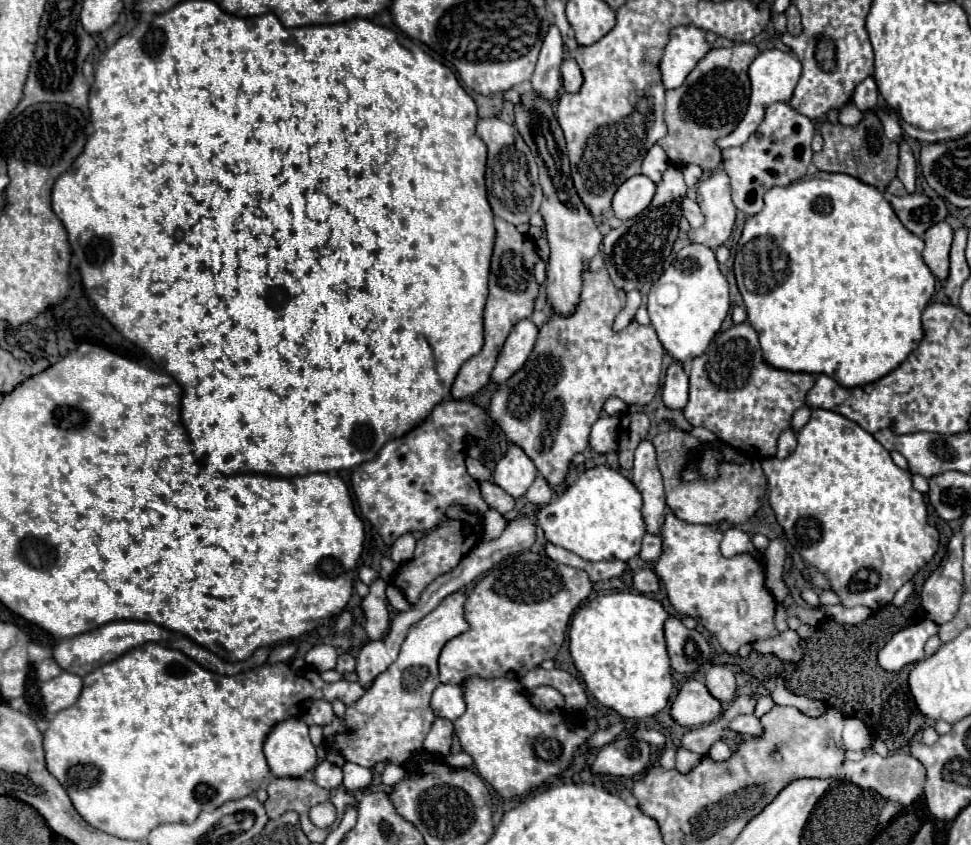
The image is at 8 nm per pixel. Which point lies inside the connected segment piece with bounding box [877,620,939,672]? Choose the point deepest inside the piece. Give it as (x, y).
(906, 647)

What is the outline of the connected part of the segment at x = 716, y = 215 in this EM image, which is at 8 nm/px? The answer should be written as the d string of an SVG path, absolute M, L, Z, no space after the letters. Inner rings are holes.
M723 170L713 172L709 178L699 182L697 196L701 198L699 208L705 216L705 222L701 228L691 228L687 236L693 244L703 244L715 250L729 240L735 224L737 210L731 200L729 176Z

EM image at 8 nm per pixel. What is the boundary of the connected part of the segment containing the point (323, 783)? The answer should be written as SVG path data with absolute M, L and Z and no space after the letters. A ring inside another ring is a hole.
M325 760L325 762L321 762L321 764L315 766L315 770L313 770L313 780L315 780L315 784L321 786L321 788L337 788L337 786L341 786L343 770Z

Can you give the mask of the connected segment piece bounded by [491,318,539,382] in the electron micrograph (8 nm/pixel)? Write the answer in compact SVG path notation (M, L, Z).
M523 318L513 326L513 330L509 332L509 336L497 356L497 364L491 374L491 378L495 382L505 382L525 364L527 356L533 350L537 332L539 332L539 328L529 318Z

